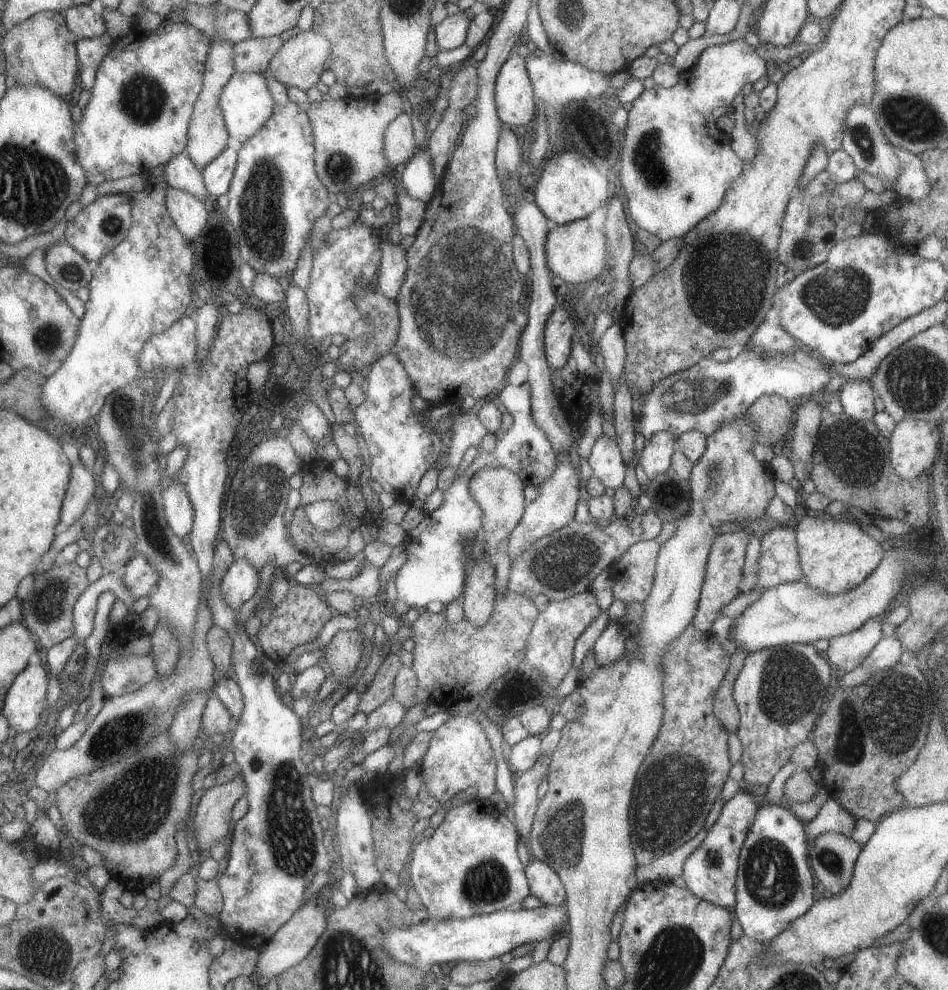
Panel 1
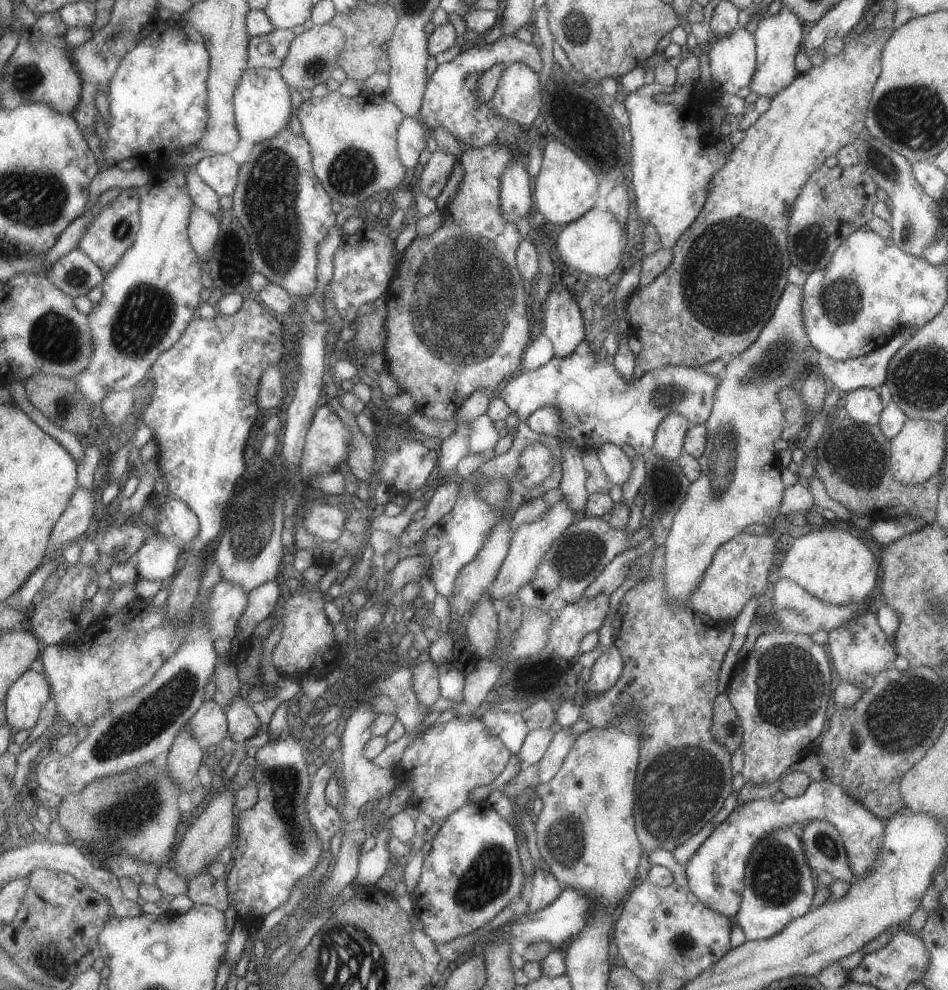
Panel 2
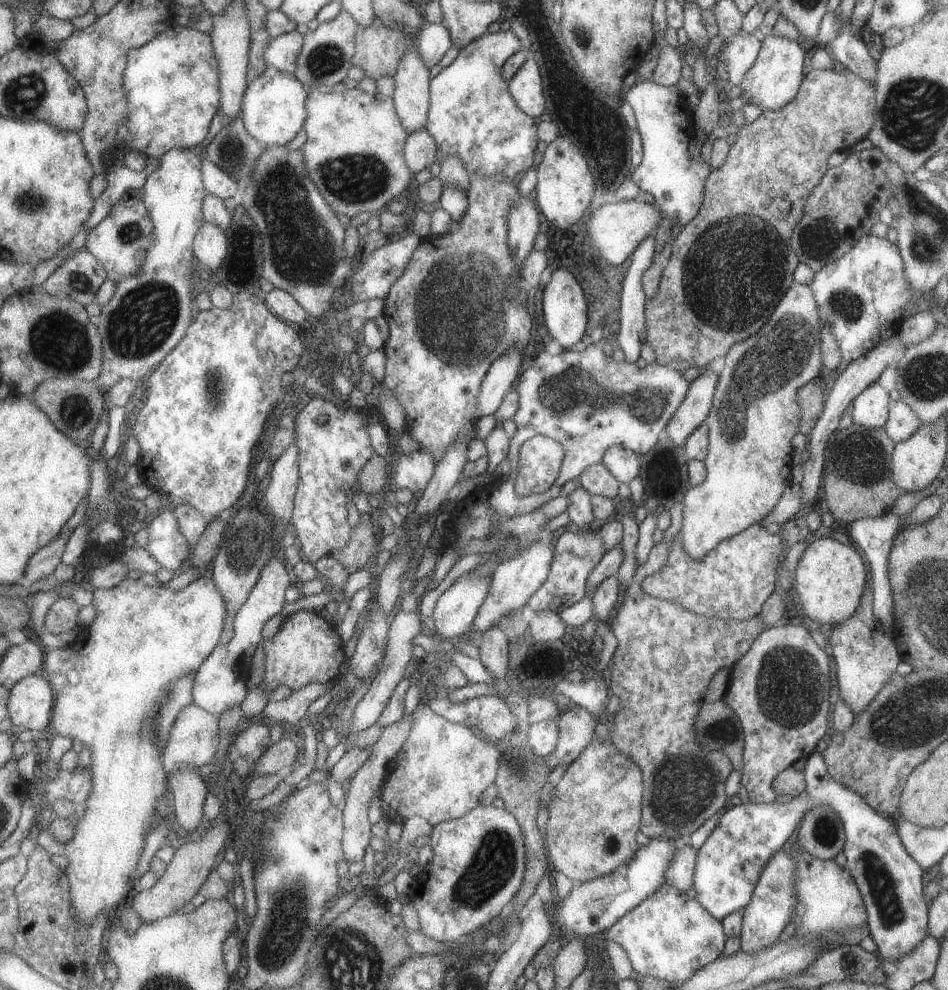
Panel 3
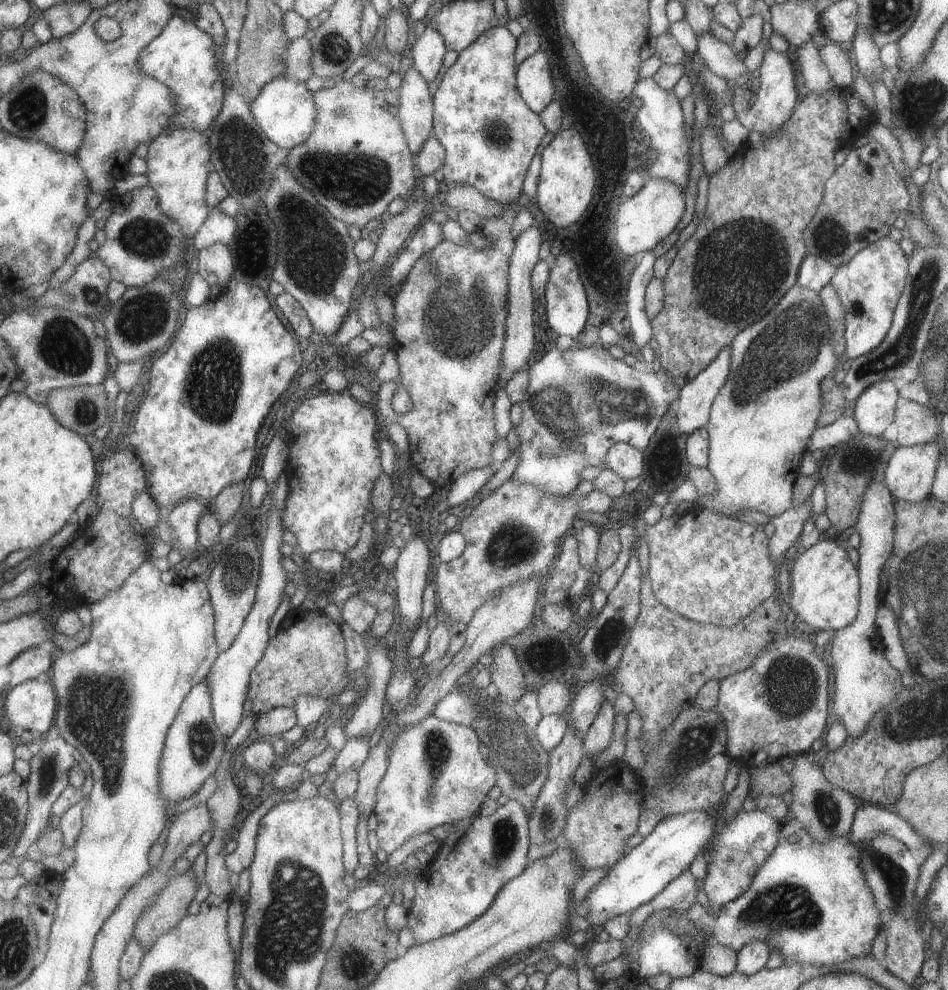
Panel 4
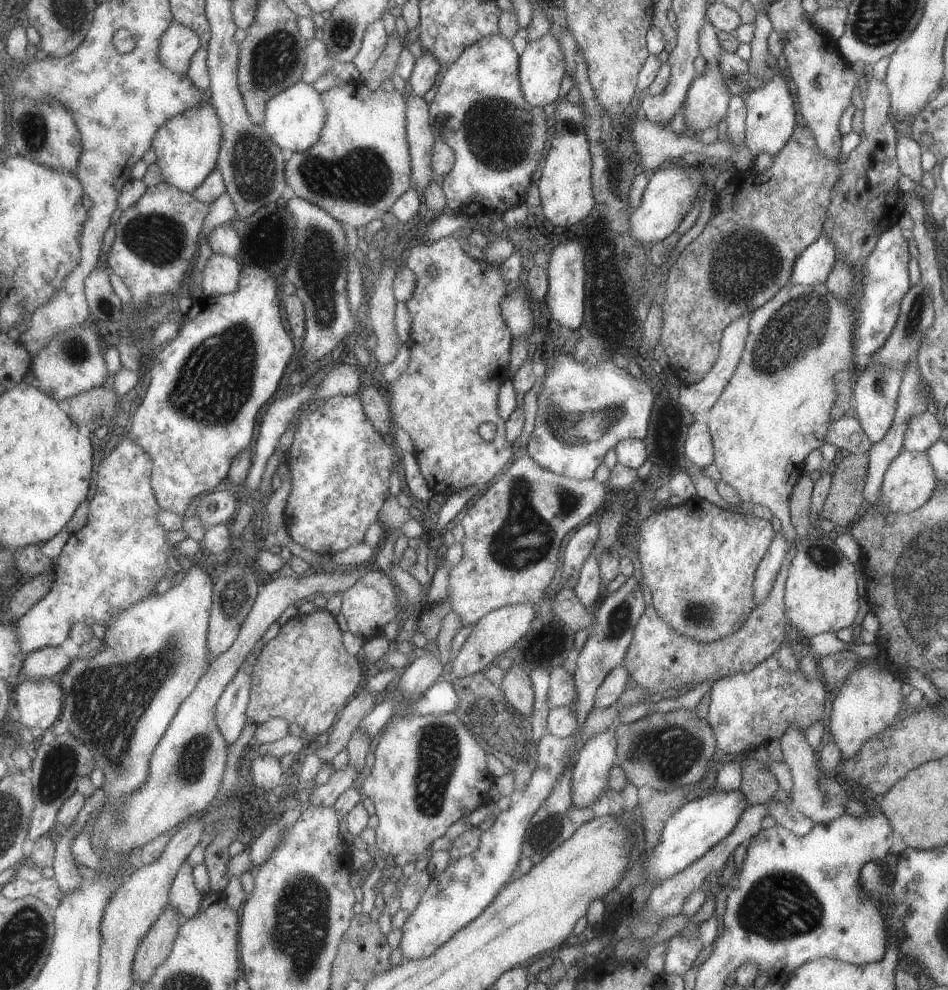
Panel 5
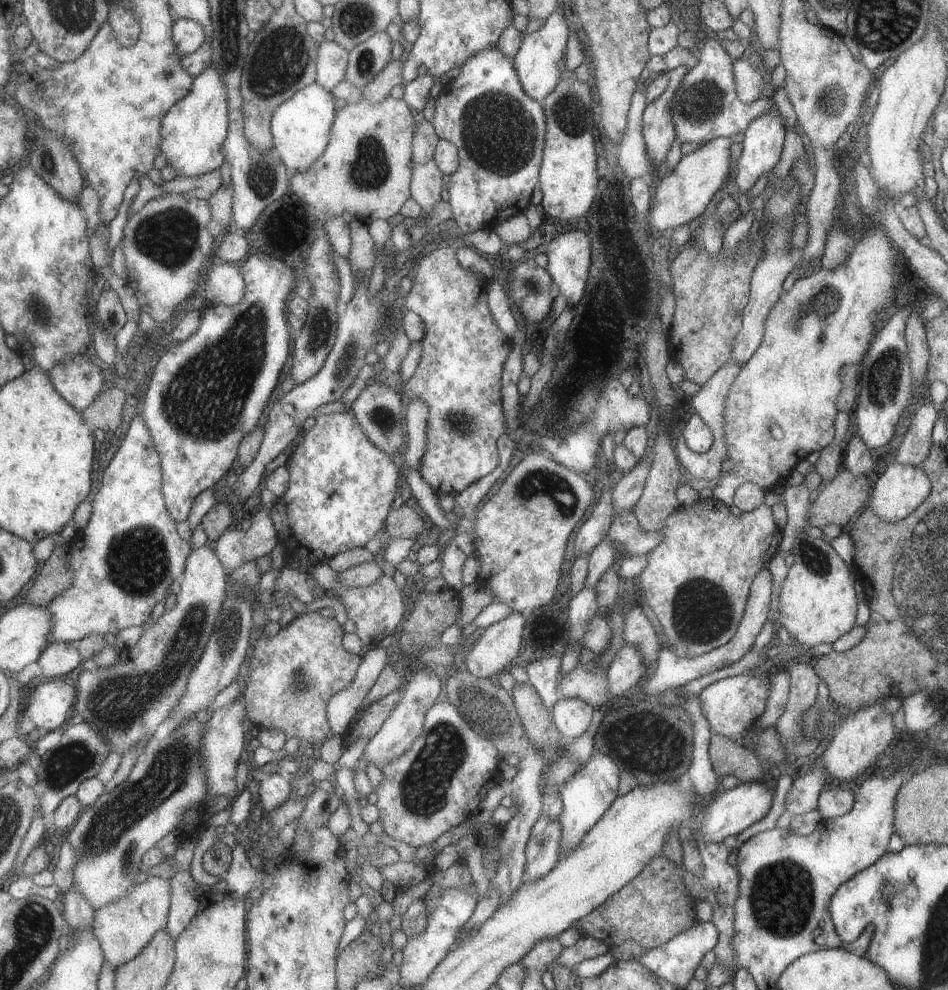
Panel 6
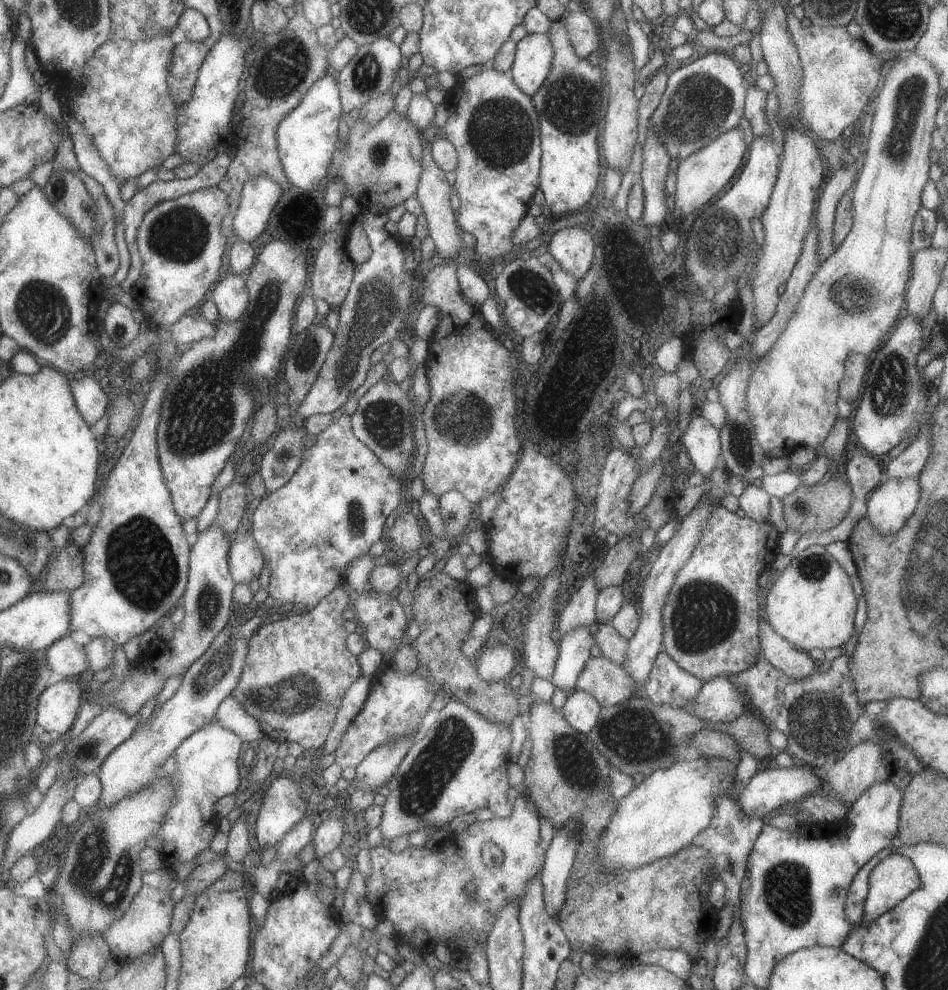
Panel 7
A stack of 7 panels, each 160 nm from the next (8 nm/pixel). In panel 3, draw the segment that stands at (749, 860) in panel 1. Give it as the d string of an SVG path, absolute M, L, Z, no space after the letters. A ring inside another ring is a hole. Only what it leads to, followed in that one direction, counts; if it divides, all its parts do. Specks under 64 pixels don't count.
M781 848L775 851L775 854L763 867L760 877L755 883L750 901L743 908L742 927L738 936L740 940L739 951L749 954L755 953L777 941L779 934L789 922L795 899L794 862L785 848Z

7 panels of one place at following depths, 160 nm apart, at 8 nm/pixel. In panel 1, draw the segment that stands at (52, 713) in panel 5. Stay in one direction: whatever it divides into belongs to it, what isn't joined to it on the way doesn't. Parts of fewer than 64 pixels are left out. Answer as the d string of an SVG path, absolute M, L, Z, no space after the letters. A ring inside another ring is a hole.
M45 663L29 665L19 673L19 676L9 689L6 696L6 705L4 706L2 714L9 719L10 725L17 733L33 730L33 728L41 722L41 714L45 712L45 708L49 707L46 703L47 694L49 694L49 692L47 692L49 677L49 668Z

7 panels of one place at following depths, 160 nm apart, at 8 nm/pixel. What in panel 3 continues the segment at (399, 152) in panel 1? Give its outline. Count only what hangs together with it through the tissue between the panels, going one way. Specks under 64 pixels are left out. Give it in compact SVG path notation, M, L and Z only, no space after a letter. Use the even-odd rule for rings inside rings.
M425 127L407 135L406 161L411 172L429 168L435 160L439 160L439 157L434 138Z

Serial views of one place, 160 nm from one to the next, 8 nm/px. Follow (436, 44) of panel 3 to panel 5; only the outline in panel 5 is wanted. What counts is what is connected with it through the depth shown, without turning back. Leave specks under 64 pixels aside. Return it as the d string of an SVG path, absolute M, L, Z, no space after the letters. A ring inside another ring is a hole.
M423 53L414 60L412 71L406 82L406 91L413 95L422 97L427 90L433 89L436 75L442 71L442 65L437 62L433 55Z

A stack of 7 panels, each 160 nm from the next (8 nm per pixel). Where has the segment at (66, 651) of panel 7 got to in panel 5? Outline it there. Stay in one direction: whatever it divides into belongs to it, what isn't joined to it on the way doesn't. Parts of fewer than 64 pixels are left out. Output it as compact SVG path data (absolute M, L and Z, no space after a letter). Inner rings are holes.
M47 647L27 656L23 672L29 678L38 680L62 676L72 661L60 647Z

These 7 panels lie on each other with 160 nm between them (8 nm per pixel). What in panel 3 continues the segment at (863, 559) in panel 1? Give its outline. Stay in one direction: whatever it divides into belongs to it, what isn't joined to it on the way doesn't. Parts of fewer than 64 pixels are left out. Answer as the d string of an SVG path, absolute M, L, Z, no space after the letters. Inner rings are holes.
M817 538L814 542L809 542L795 567L794 592L802 613L807 621L815 620L821 629L843 622L855 612L860 603L867 584L865 564L854 549L853 544L843 545L834 539Z

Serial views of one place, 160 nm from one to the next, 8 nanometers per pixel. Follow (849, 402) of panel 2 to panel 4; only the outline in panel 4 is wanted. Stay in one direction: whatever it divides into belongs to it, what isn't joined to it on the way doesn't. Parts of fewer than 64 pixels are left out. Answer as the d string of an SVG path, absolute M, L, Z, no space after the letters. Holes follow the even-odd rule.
M882 380L868 386L854 404L854 418L863 434L881 437L883 430L894 421L897 389L893 381Z

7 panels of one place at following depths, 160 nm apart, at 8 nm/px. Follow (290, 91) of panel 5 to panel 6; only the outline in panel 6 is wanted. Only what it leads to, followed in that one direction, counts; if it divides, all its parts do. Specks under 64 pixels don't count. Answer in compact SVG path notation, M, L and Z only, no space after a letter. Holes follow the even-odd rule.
M319 82L301 89L279 106L272 118L274 150L289 172L307 172L323 156L330 143L337 112L335 96Z

